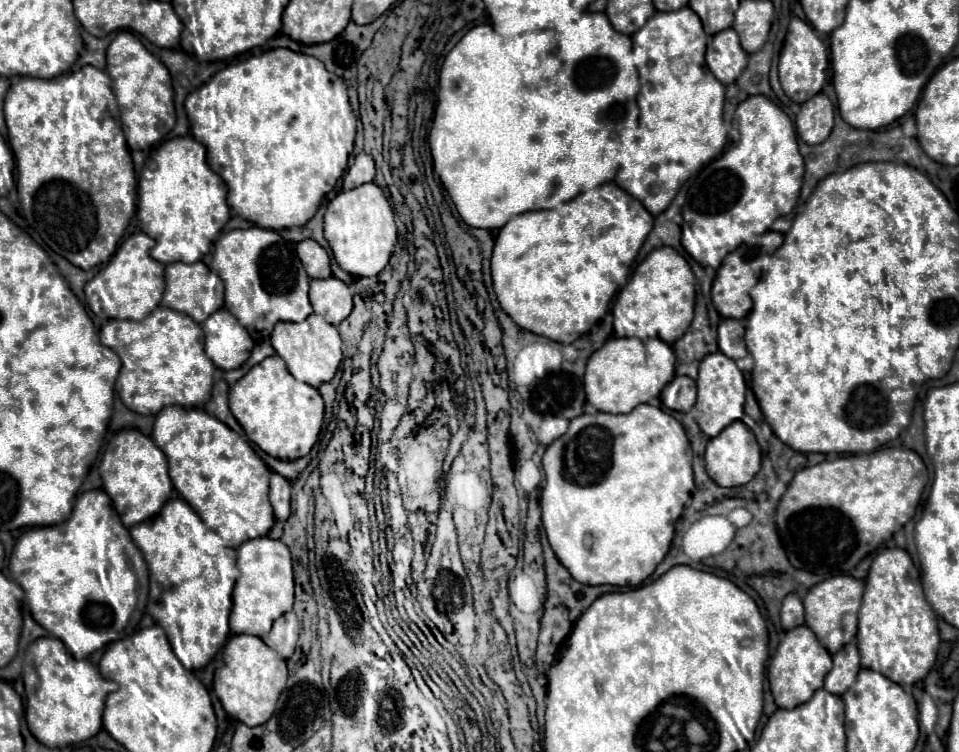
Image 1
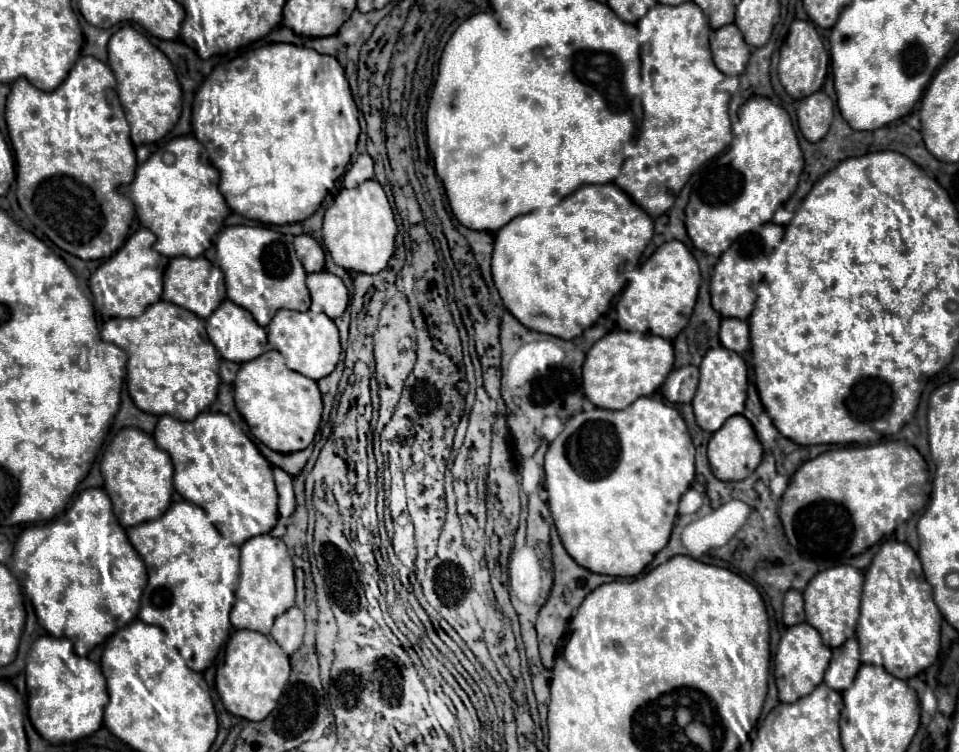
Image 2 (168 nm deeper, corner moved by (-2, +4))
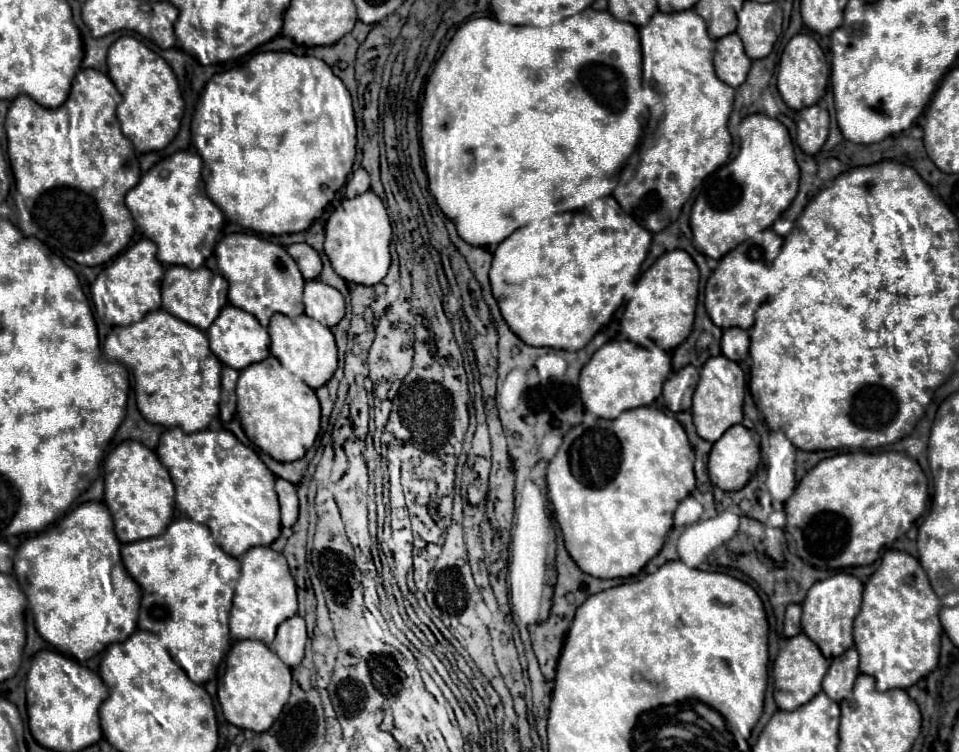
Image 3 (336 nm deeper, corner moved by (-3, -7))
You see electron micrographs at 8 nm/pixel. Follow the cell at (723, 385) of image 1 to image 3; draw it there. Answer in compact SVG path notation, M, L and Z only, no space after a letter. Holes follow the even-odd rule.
M719 355L707 359L707 363L701 369L701 379L693 395L693 423L697 427L697 435L703 437L705 441L715 443L729 427L737 425L743 421L743 395L745 395L745 375L741 367Z

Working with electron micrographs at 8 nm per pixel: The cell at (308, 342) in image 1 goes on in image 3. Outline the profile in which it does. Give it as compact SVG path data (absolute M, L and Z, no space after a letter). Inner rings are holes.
M305 313L293 319L285 315L273 315L269 323L269 337L271 337L271 355L277 357L285 369L301 377L311 389L325 385L333 377L337 369L337 345L333 333L325 325L317 323Z

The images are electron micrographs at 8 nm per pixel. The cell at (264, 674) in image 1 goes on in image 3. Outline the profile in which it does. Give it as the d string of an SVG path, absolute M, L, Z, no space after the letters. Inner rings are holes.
M235 641L227 655L225 675L220 680L217 698L223 715L239 729L263 733L279 717L291 692L291 669L259 641Z

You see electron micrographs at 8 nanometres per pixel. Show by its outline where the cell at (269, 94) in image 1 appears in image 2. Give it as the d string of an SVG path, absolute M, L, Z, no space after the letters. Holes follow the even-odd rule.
M266 44L254 50L248 50L246 54L234 58L228 64L220 64L216 66L210 76L204 80L204 84L198 88L196 96L194 96L194 108L192 108L192 128L194 128L194 136L200 140L200 144L206 148L210 164L218 170L220 174L220 182L218 182L218 190L222 192L222 196L226 198L228 206L238 212L240 216L248 218L248 220L256 220L262 224L274 224L274 226L282 226L282 224L292 224L292 222L302 222L308 216L312 216L318 206L322 204L322 200L326 198L326 194L334 188L336 180L346 172L346 166L350 162L352 152L356 150L356 140L360 134L360 126L358 126L358 108L354 104L348 80L344 76L342 66L338 64L338 60L334 56L326 56L326 54L318 54L312 48L304 48L304 46L294 46L294 44Z

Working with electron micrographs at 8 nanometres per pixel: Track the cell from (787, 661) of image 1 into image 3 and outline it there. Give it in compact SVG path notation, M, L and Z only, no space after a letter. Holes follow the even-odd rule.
M799 633L787 641L787 647L781 649L779 657L773 663L773 695L775 703L783 711L795 711L803 703L809 703L819 691L821 691L821 681L827 673L829 661L823 657L823 653L815 647L811 639L807 639L805 633Z

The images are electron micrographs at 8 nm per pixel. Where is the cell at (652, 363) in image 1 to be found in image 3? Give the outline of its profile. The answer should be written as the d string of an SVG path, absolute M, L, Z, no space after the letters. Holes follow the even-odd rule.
M609 341L599 347L581 369L579 391L589 413L601 419L617 419L623 411L651 405L671 373L671 355L661 347L643 347L633 341Z

